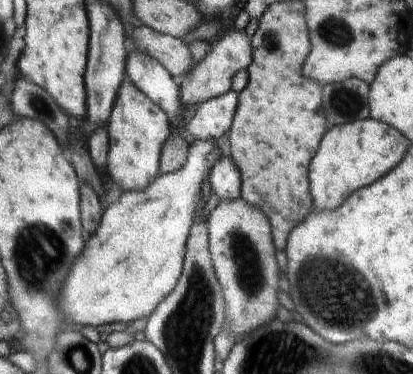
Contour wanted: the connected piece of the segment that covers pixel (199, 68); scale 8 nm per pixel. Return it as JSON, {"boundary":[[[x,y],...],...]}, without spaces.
{"boundary":[[[245,30],[220,34],[211,40],[211,48],[206,57],[200,63],[193,64],[192,69],[182,75],[180,99],[190,107],[228,93],[231,90],[232,77],[238,71],[246,70],[250,63],[252,63],[251,37],[248,37]]]}

